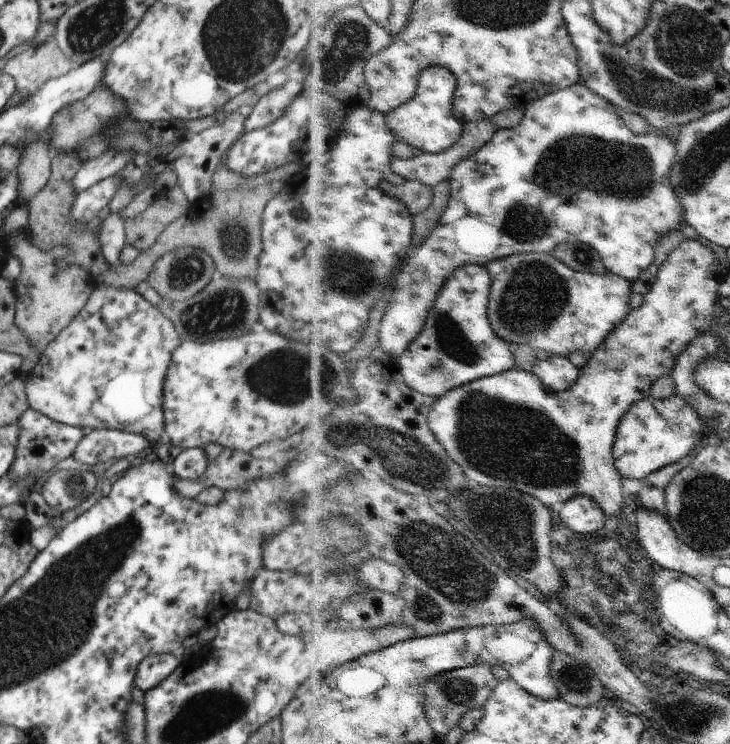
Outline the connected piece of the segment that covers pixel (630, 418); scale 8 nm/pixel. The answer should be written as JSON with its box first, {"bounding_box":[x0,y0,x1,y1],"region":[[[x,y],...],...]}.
{"bounding_box":[615,394,713,478],"region":[[[677,394],[670,399],[657,400],[654,396],[648,397],[643,401],[637,402],[632,407],[621,422],[620,432],[617,437],[617,446],[615,455],[617,456],[617,467],[624,478],[643,478],[653,474],[657,470],[671,465],[692,454],[697,448],[697,444],[705,442],[705,436],[709,435],[709,428],[713,427],[705,417],[702,417],[693,406],[692,401],[686,401],[685,398]]]}

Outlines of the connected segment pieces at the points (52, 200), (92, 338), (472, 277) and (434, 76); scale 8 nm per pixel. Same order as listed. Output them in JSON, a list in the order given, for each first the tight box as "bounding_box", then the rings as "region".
[{"bounding_box":[25,152,109,280],"region":[[[58,152],[51,160],[51,175],[46,186],[37,192],[26,204],[29,219],[25,229],[28,240],[41,251],[49,251],[56,245],[66,244],[76,254],[76,264],[84,267],[95,280],[109,269],[105,261],[98,235],[89,230],[86,224],[71,217],[71,206],[77,194],[73,188],[73,178],[82,166],[82,162],[70,153]]]},{"bounding_box":[24,285,181,446],"region":[[[95,285],[76,319],[40,352],[42,358],[32,370],[37,378],[28,378],[24,384],[27,405],[65,425],[122,430],[141,435],[154,446],[165,440],[163,390],[173,352],[181,341],[172,321],[139,292]]]},{"bounding_box":[396,265,518,399],"region":[[[466,265],[447,281],[426,328],[396,360],[412,388],[443,399],[457,388],[518,368],[515,346],[498,336],[490,318],[492,291],[493,276],[482,265]]]},{"bounding_box":[388,67,465,153],"region":[[[430,67],[422,75],[415,99],[388,115],[389,127],[402,142],[421,148],[426,153],[448,151],[463,137],[465,130],[463,122],[453,115],[454,91],[458,82],[458,77],[448,67]]]}]

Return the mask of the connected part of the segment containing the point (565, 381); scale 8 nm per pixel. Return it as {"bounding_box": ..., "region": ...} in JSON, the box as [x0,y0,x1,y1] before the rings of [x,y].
{"bounding_box":[531,355,582,392],"region":[[[555,355],[551,356],[549,360],[540,361],[531,372],[536,373],[552,390],[562,392],[570,390],[579,382],[582,370],[575,362],[572,362],[570,357],[559,357]]]}

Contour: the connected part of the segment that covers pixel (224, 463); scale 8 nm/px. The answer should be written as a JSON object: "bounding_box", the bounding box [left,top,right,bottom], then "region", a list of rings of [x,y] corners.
{"bounding_box":[173,448,286,499],"region":[[[225,448],[208,463],[205,474],[200,478],[191,481],[174,476],[173,486],[181,497],[192,499],[208,487],[216,487],[225,492],[230,489],[241,489],[246,481],[267,479],[286,467],[278,466],[272,459],[257,459],[250,453]]]}

